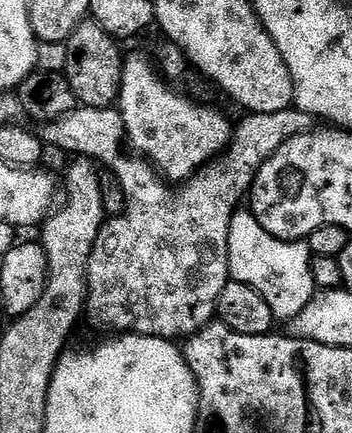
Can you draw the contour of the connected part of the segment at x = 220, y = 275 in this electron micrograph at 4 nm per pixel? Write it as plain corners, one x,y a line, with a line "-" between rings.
80,105
63,119
58,119
45,128
44,139
50,147
52,145
62,151
75,151
74,155
78,157
103,155
106,158
106,167
118,176
126,193
126,210
121,215
111,218
102,228
101,235
92,249
87,269
89,295
86,296
85,310
92,318
102,319
104,326
111,327
111,332
134,332
178,341
178,338
181,340
183,337
197,335
202,328
215,322
220,293
224,293
226,284
231,282
229,229
239,210
238,202
241,199
243,202
249,196
258,170
271,155
278,152
280,145
287,143
294,135
311,130
316,123
313,115
297,109
267,115
250,113
245,118
239,127
237,124
233,128
233,139
225,152
194,178
185,180
179,186
182,187
179,191
169,191
165,182
158,183
159,176
149,162
138,157
129,159
122,152
126,126
121,110

